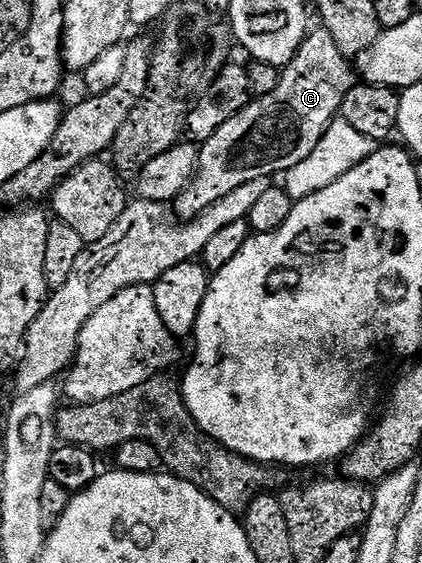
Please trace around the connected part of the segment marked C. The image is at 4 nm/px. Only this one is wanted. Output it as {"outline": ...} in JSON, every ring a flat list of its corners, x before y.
{"outline":[[324,27,315,28,315,32,313,29,298,47,298,55,281,69,282,77,272,94,251,99,250,104,228,118,228,122,224,122,224,126,220,126,212,138,201,141,194,177,172,204,173,215,179,221,195,220,201,212,208,210,208,206,220,202,224,194,232,194,232,190,244,186,244,182,274,178,277,172,278,175,285,173,287,168,296,166,296,162,304,162,304,158,316,150,316,142,320,142,327,126,341,113,344,97,356,83,356,74,349,57,344,55,340,46,336,46,332,34]]}

